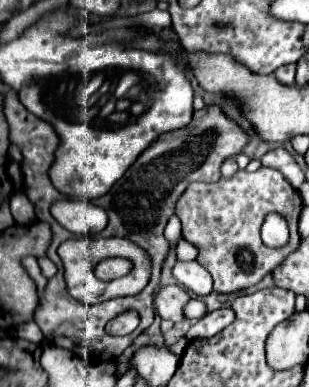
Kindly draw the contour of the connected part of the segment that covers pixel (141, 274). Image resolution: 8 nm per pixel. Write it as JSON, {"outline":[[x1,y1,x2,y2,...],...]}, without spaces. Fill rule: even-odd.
{"outline":[[95,236,92,239,70,239,64,241,58,247,58,255,64,263,64,277,66,277,66,285,68,285,68,293,86,303,86,305,96,305,114,297,122,297,122,295,136,295,140,289,146,287,150,279,150,269,152,269,152,259,148,257,148,253,140,247,136,247,136,243,132,243,130,239,125,237,100,237],[108,257,126,257,134,261,134,269,114,281,100,281,94,277,92,269,100,259,108,259]]}

